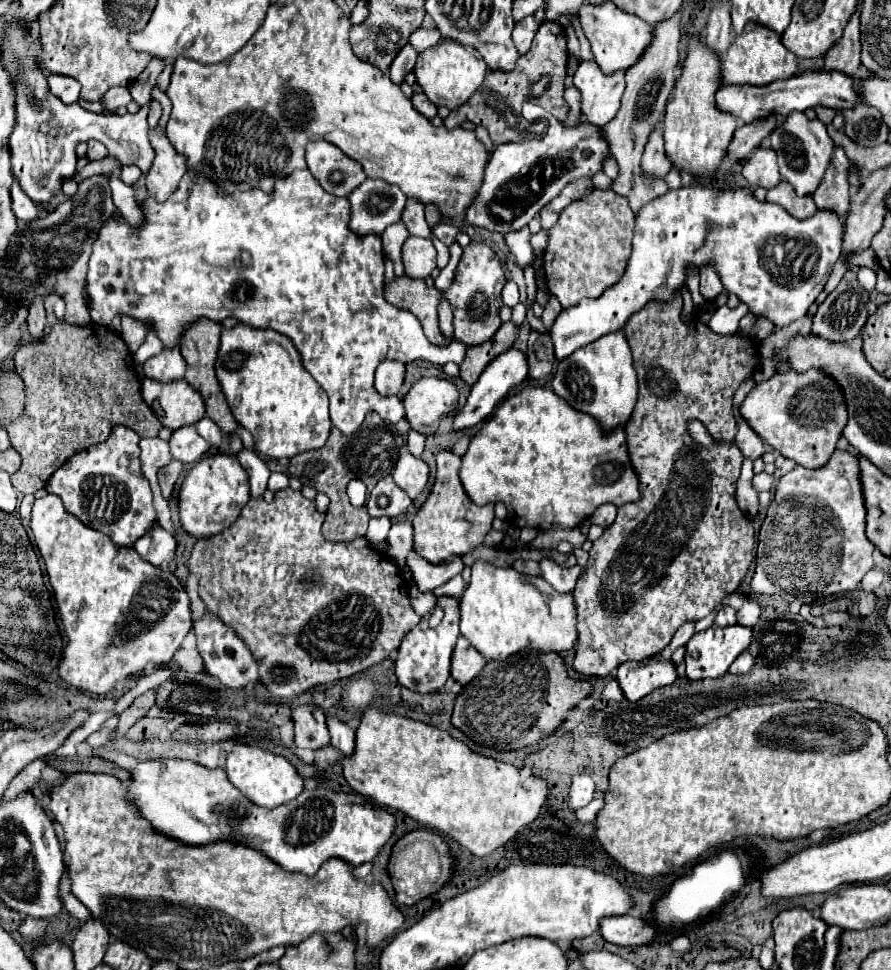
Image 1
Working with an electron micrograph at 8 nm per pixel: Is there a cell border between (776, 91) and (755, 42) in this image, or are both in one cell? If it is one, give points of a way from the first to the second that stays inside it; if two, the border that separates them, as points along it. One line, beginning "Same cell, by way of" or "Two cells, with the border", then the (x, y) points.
Two cells, with the border (722, 83), (728, 85), (734, 84), (764, 86), (767, 84), (771, 84), (772, 81), (792, 78), (793, 76), (796, 76), (798, 73)

